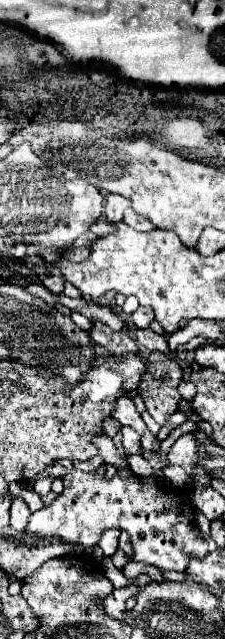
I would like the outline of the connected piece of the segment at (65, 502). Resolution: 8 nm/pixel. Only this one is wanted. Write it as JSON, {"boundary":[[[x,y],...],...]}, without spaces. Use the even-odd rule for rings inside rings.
{"boundary":[[[72,469],[66,477],[64,477],[64,491],[60,497],[56,497],[48,507],[34,511],[28,519],[28,533],[32,533],[32,537],[28,539],[30,545],[48,545],[48,543],[58,543],[58,541],[66,541],[66,543],[82,543],[88,547],[96,547],[102,531],[106,527],[118,527],[122,531],[128,531],[132,545],[134,545],[134,555],[142,555],[142,559],[136,559],[140,563],[146,565],[154,565],[158,569],[172,569],[172,571],[184,571],[188,565],[188,557],[204,557],[208,553],[208,545],[204,543],[204,539],[198,535],[198,525],[194,521],[194,505],[190,503],[190,493],[188,489],[164,489],[158,485],[142,485],[136,475],[130,475],[128,479],[122,477],[112,477],[106,479],[104,475],[96,477],[94,473],[84,473],[84,471],[76,471]]]}

